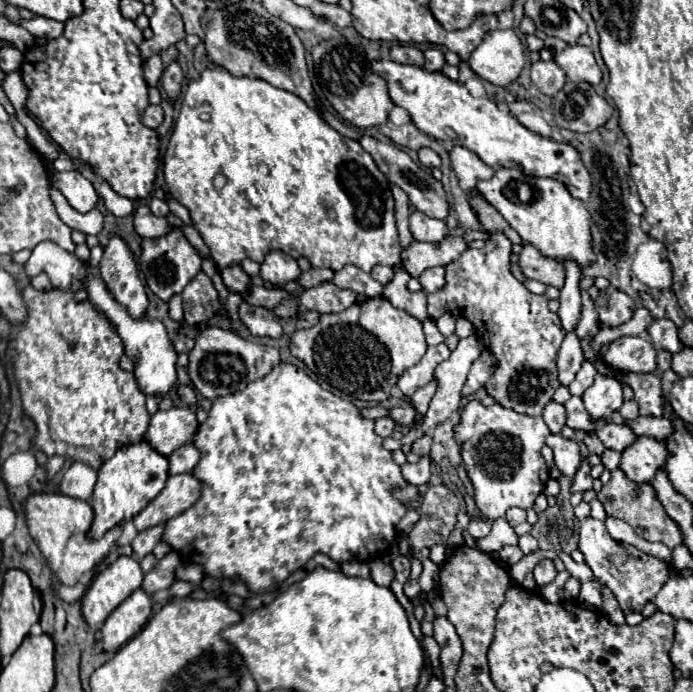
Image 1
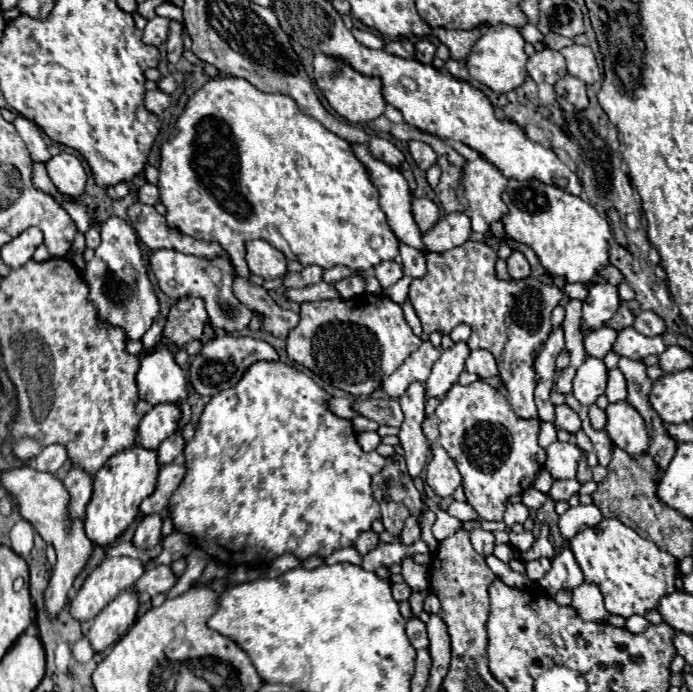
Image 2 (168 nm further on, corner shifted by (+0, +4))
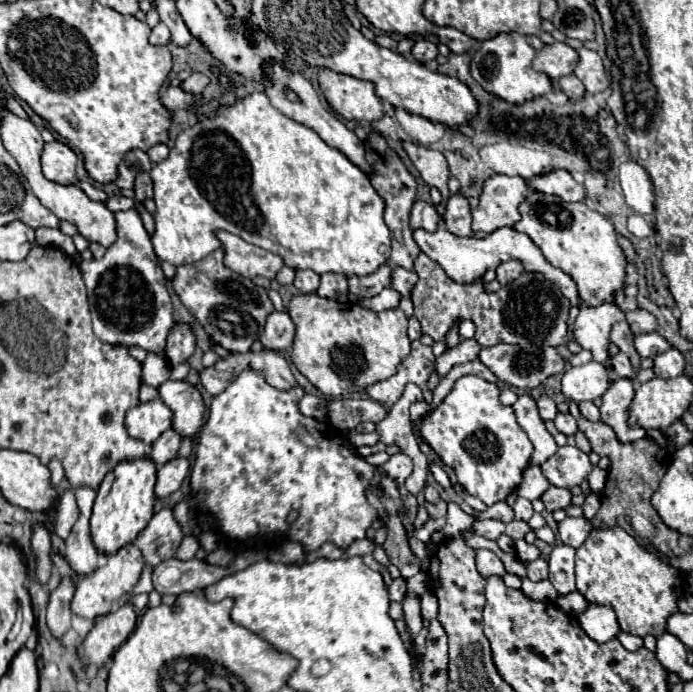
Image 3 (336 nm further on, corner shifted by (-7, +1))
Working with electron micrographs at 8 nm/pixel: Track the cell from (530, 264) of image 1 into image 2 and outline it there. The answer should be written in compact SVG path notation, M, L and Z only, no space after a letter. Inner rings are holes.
M517 250L507 258L507 270L509 270L509 276L515 278L515 280L527 278L531 274L527 258L521 252L517 252Z

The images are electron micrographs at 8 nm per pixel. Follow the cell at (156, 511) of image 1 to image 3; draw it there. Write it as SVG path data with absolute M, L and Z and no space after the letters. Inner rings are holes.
M176 457L170 463L158 467L158 481L156 481L156 497L168 497L180 489L184 477L190 471L190 461L184 457Z

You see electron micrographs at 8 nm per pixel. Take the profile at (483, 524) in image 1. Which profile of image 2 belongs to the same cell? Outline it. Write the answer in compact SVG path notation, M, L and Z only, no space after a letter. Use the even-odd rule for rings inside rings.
M481 528L477 530L471 530L471 544L473 544L473 550L479 554L479 556L489 556L493 554L493 534L491 532L485 532Z

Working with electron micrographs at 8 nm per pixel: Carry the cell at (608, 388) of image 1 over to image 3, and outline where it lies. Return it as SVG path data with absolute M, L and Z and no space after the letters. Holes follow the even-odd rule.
M590 361L580 367L570 367L562 377L562 393L578 403L602 397L606 387L610 387L608 373L596 361Z

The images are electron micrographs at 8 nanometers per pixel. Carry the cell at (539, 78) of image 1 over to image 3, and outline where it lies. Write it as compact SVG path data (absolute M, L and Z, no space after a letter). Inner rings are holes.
M554 43L546 45L536 57L532 67L540 73L546 73L552 81L558 81L560 77L566 77L574 71L578 63L578 53L568 47L566 43Z

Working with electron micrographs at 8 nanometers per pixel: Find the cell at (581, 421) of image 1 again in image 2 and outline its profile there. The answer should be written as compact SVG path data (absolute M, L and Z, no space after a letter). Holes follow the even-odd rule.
M561 404L561 406L555 408L555 426L575 434L581 428L581 420L567 404Z

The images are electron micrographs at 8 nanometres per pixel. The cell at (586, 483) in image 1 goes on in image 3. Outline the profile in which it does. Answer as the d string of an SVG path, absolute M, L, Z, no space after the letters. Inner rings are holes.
M548 487L548 491L540 497L546 505L548 511L558 511L558 509L568 509L572 503L572 491L566 487Z

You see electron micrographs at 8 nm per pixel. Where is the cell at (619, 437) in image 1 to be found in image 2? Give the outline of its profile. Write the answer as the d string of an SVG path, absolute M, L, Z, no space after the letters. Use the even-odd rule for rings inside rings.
M591 404L589 406L589 420L591 420L591 426L595 430L603 430L605 422L607 422L607 416L605 416L605 412L597 404Z

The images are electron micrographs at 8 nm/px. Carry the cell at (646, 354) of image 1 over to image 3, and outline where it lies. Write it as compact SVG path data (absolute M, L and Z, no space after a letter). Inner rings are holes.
M644 333L644 335L636 335L634 337L634 347L640 353L640 357L650 357L656 359L660 353L670 349L670 343L666 343L666 339L662 339L662 335L654 333Z

